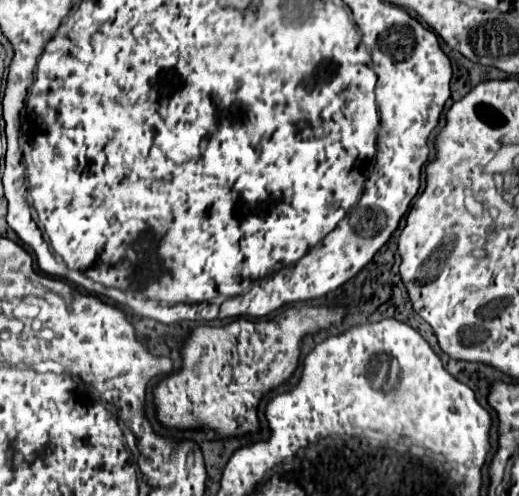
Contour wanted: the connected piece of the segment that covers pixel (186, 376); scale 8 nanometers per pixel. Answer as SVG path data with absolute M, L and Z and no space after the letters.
M294 307L286 313L278 315L272 321L252 321L252 319L236 319L228 323L226 327L196 327L184 349L184 365L180 373L168 375L158 383L154 389L154 403L158 411L158 421L162 421L166 427L208 427L214 429L218 437L238 437L244 433L258 431L258 415L256 407L264 393L268 393L272 387L282 385L296 369L298 357L300 357L300 339L306 333L314 333L324 329L330 323L340 323L344 315L344 309L336 307Z

